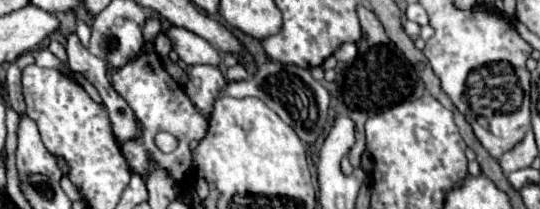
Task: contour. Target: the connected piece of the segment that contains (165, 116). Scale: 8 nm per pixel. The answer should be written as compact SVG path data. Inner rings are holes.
M147 19L143 35L145 35L145 47L141 51L141 55L133 61L129 61L125 67L119 69L119 73L113 75L111 83L115 87L115 91L129 103L129 107L133 109L135 117L139 119L143 131L139 135L139 141L127 141L125 143L125 159L129 161L131 169L139 175L145 175L147 169L147 153L151 153L151 157L165 167L175 181L181 187L191 187L191 149L189 149L189 141L193 139L203 139L207 133L207 121L205 117L193 107L193 103L189 101L189 97L185 95L185 91L181 89L179 83L175 83L169 73L163 69L161 59L155 55L155 51L151 49L151 41L157 37L157 33L161 31L161 23L157 19ZM159 131L167 131L171 135L175 135L179 139L179 145L173 153L163 153L157 145L155 145L155 135Z

